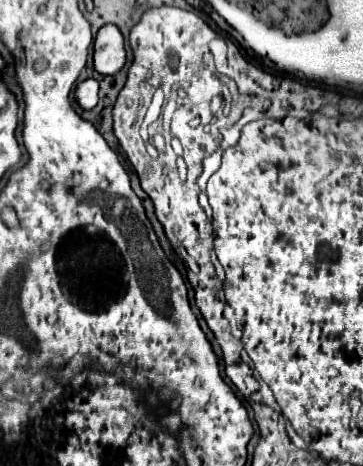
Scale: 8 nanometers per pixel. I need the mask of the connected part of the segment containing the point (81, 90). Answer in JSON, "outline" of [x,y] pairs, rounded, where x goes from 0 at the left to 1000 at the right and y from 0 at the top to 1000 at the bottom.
{"outline":[[[237,170],[209,187],[204,200],[215,225],[231,225],[231,234],[253,234],[270,221],[270,174],[264,170]]]}

